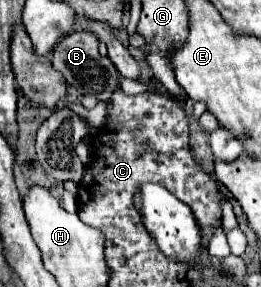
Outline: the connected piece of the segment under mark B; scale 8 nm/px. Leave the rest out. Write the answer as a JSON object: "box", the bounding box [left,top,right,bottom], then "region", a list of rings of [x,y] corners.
{"box":[50,32,120,102],"region":[[[70,32],[70,34],[66,34],[54,46],[50,60],[52,60],[54,70],[58,70],[64,76],[66,84],[76,88],[80,94],[90,94],[90,96],[96,96],[102,102],[108,102],[110,96],[114,94],[116,86],[118,86],[118,78],[120,78],[118,70],[114,68],[110,58],[102,58],[98,54],[98,40],[90,32]]]}

